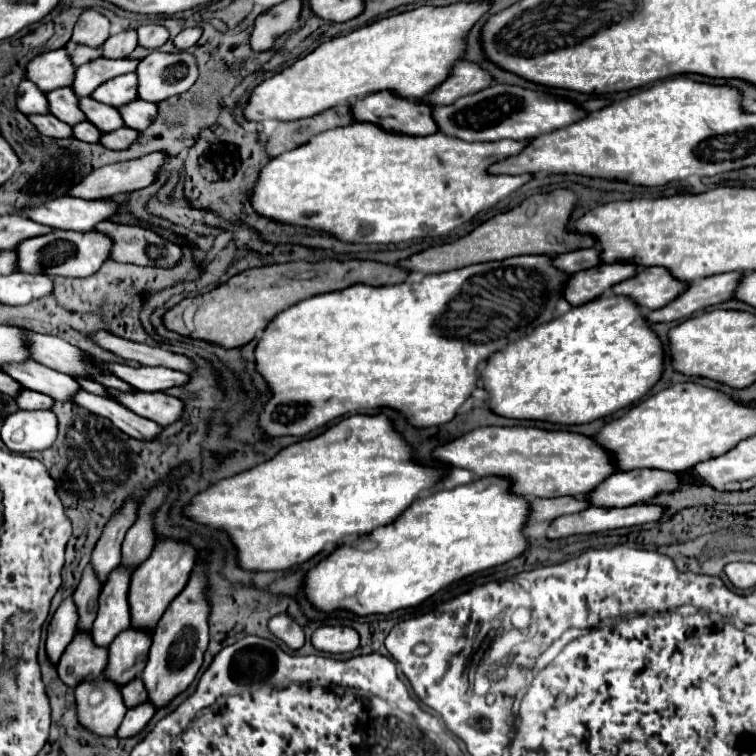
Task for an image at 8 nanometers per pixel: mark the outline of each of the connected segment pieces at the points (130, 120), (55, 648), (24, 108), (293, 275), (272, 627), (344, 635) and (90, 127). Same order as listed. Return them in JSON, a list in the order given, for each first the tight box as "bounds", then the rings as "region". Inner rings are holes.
[{"bounds":[118,100,156,132],"region":[[[134,100],[134,102],[118,108],[118,112],[120,112],[122,120],[124,120],[124,126],[130,126],[130,128],[142,132],[142,128],[148,128],[150,122],[154,120],[156,104]]]},{"bounds":[46,598,78,664],"region":[[[66,598],[48,624],[46,654],[48,654],[50,664],[56,664],[60,660],[62,652],[68,648],[70,640],[76,634],[76,622],[78,622],[76,606],[74,606],[72,598]]]},{"bounds":[16,80,48,114],"region":[[[22,80],[18,84],[18,100],[16,108],[22,114],[46,114],[48,112],[48,100],[42,90],[38,90],[30,80]]]},{"bounds":[162,260,408,348],"region":[[[348,260],[348,262],[288,262],[288,264],[274,264],[264,268],[252,268],[246,270],[228,282],[220,284],[208,294],[184,298],[180,304],[172,306],[164,316],[162,322],[170,332],[176,332],[180,336],[190,336],[198,340],[206,340],[212,344],[218,344],[222,348],[240,348],[246,346],[250,340],[254,340],[266,324],[288,306],[306,300],[310,296],[344,290],[354,284],[368,284],[368,286],[390,286],[400,284],[408,278],[408,272],[380,264],[380,262],[360,262],[360,260]]]},{"bounds":[268,614,304,650],"region":[[[288,614],[274,616],[268,622],[268,630],[276,638],[280,638],[288,648],[292,648],[292,650],[298,650],[298,648],[304,646],[304,632],[302,632],[302,628]]]},{"bounds":[312,626,358,654],"region":[[[324,626],[312,634],[312,646],[326,654],[344,654],[358,648],[358,632],[352,628]]]},{"bounds":[74,120,100,142],"region":[[[84,120],[84,122],[74,126],[74,138],[82,140],[82,142],[98,142],[100,140],[100,132],[98,132],[98,128],[94,128],[94,124]]]}]

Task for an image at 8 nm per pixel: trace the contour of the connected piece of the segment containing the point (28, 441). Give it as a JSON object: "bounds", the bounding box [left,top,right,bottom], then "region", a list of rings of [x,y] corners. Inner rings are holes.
{"bounds":[2,410,58,452],"region":[[[22,410],[2,424],[2,442],[12,452],[46,450],[58,434],[58,420],[50,410]]]}

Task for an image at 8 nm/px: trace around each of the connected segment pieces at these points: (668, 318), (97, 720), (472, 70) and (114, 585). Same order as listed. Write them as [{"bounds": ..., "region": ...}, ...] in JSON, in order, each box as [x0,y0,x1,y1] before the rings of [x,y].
[{"bounds":[646,272,742,322],"region":[[[728,272],[728,274],[716,274],[702,280],[692,280],[686,284],[686,290],[658,310],[646,310],[646,320],[650,322],[674,322],[680,318],[688,318],[694,312],[720,304],[724,300],[730,300],[734,288],[738,286],[738,278],[742,274]]]},{"bounds":[76,680,126,736],"region":[[[108,680],[82,682],[76,692],[76,714],[82,728],[96,736],[114,736],[126,706],[122,702],[120,688]]]},{"bounds":[420,62,492,106],"region":[[[458,62],[450,70],[450,76],[434,88],[434,92],[420,102],[430,106],[442,106],[442,104],[454,104],[454,100],[468,96],[470,92],[478,92],[482,88],[488,88],[492,84],[492,78],[476,64],[472,62]]]},{"bounds":[92,566,130,648],"region":[[[120,566],[110,574],[106,586],[102,588],[98,600],[98,616],[92,626],[94,644],[106,648],[120,632],[130,628],[128,584],[130,572]]]}]

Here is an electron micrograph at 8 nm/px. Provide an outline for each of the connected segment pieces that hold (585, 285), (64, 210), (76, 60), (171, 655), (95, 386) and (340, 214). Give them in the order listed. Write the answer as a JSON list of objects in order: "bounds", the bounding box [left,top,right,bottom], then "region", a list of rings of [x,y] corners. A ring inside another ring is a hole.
[{"bounds":[566,264,636,306],"region":[[[600,264],[570,276],[570,284],[566,284],[566,296],[572,306],[586,304],[604,292],[608,292],[614,284],[632,278],[636,268],[632,264]]]},{"bounds":[22,196,118,232],"region":[[[60,196],[38,204],[38,208],[26,208],[22,216],[50,226],[54,230],[74,230],[90,232],[98,222],[106,220],[118,210],[118,204],[110,200],[82,200],[72,196]]]},{"bounds":[68,46,102,66],"region":[[[76,46],[76,48],[70,48],[68,52],[70,52],[70,60],[74,66],[82,66],[82,64],[102,56],[100,48],[88,48],[88,46]]]},{"bounds":[142,564,210,710],"region":[[[198,564],[190,576],[190,582],[172,600],[170,608],[164,612],[152,634],[154,658],[148,658],[148,664],[142,672],[142,682],[148,692],[148,700],[154,704],[156,710],[168,706],[196,678],[202,666],[202,656],[208,648],[208,614],[210,614],[210,604],[206,600],[204,564]]]},{"bounds":[76,376,110,398],"region":[[[80,376],[80,378],[76,378],[76,380],[78,380],[80,388],[84,388],[84,390],[88,390],[88,392],[92,392],[92,394],[110,398],[106,392],[106,388],[100,386],[100,384],[94,380],[94,376]]]},{"bounds":[250,124,532,244],"region":[[[348,124],[344,128],[332,128],[332,130],[326,130],[318,136],[314,136],[310,142],[290,150],[290,152],[284,152],[282,156],[276,156],[272,158],[260,172],[256,184],[254,184],[254,190],[252,190],[252,196],[250,196],[250,202],[252,202],[252,208],[256,210],[256,214],[260,214],[262,218],[268,218],[268,220],[274,220],[274,222],[282,222],[282,224],[292,224],[292,226],[302,226],[302,228],[310,228],[310,230],[316,230],[316,232],[324,232],[328,236],[334,236],[336,240],[340,242],[348,242],[348,244],[398,244],[398,242],[406,242],[406,240],[412,240],[412,238],[426,238],[426,236],[442,236],[446,232],[450,232],[452,228],[468,222],[474,214],[478,214],[480,210],[488,210],[490,206],[494,206],[496,202],[500,202],[502,198],[506,198],[508,194],[512,194],[516,188],[520,188],[524,182],[528,182],[532,176],[530,174],[524,174],[524,176],[488,176],[488,166],[506,158],[506,156],[512,156],[512,154],[518,154],[528,142],[518,142],[518,140],[498,140],[498,142],[464,142],[464,140],[456,140],[456,138],[450,138],[446,134],[430,134],[430,136],[404,136],[404,134],[392,134],[392,132],[384,132],[380,130],[378,126],[374,124]]]}]

